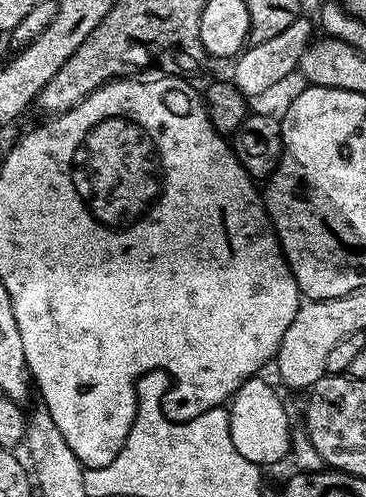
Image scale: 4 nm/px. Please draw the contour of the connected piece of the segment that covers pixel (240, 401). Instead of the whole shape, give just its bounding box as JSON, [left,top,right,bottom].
[227,375,293,467]

